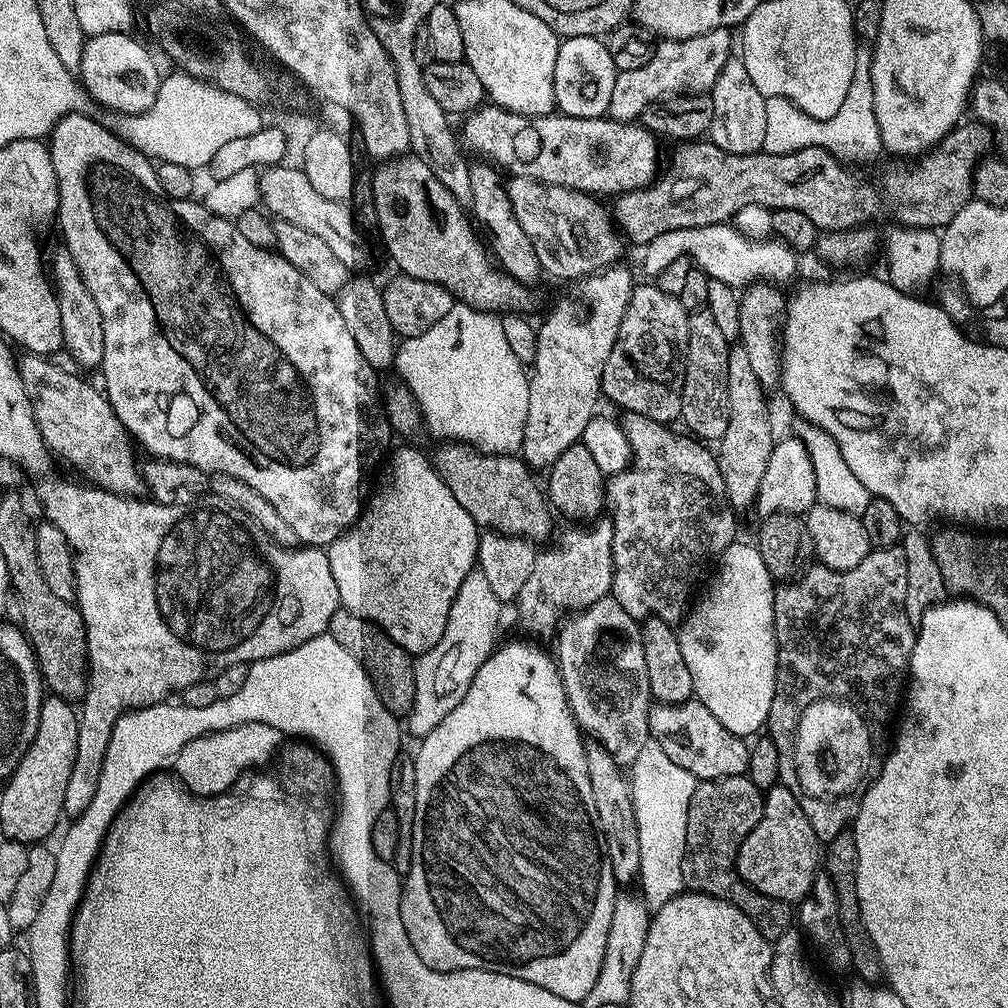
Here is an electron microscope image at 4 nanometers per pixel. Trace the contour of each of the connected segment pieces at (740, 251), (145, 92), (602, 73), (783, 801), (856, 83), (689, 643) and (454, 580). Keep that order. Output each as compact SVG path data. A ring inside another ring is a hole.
M725 222L722 224L712 224L712 248L704 252L704 256L692 256L693 265L704 271L709 279L726 282L735 288L745 288L757 281L767 281L772 284L786 282L793 278L796 272L795 252L787 244L781 243L775 238L766 240L751 239L742 235L735 225Z
M127 32L115 33L112 43L107 36L94 36L82 50L79 77L89 97L104 108L113 108L116 114L139 114L146 111L158 98L162 72L156 69L152 56Z
M569 36L561 39L558 62L554 66L554 98L565 116L594 118L603 116L610 106L617 71L610 50L603 39L595 36Z
M777 786L763 793L764 809L758 826L746 834L736 855L736 872L763 896L778 898L793 906L808 895L814 878L822 868L822 841L814 834L810 818L789 788Z
M857 47L854 78L850 82L850 90L838 112L830 118L816 120L795 108L788 99L777 96L766 98L766 138L763 151L770 154L786 154L803 148L824 148L848 162L872 160L876 155L881 155L878 118L874 114L871 47Z
M733 542L730 546L726 546L724 552L720 553L718 563L715 565L715 568L717 567L716 577L713 578L712 585L705 590L704 597L700 601L697 599L691 605L690 611L679 625L678 635L682 646L682 658L686 658L686 667L690 670L690 678L694 682L695 699L701 700L706 706L706 710L710 710L710 714L714 714L714 718L718 718L718 722L722 722L722 726L726 726L726 730L730 730L735 736L752 738L759 733L756 732L759 728L761 731L767 725L768 715L770 714L770 702L774 698L774 690L776 689L776 627L774 626L776 588L774 587L770 570L766 570L766 562L762 562L762 554L759 547L755 543L740 543Z
M400 448L394 452L387 457L388 469L376 493L369 500L367 497L360 516L333 544L327 545L328 574L334 578L339 607L374 622L398 646L417 657L438 646L442 634L446 634L450 606L458 588L477 567L476 551L481 533L474 518L458 506L458 498L450 494L450 486L442 482L427 455L423 456L416 448Z

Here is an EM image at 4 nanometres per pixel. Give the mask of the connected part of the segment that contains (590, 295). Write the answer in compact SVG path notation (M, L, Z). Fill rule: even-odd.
M611 265L575 281L537 327L520 451L521 459L533 470L550 468L559 455L579 443L586 424L596 414L594 408L600 400L602 372L636 285L631 272L622 265Z

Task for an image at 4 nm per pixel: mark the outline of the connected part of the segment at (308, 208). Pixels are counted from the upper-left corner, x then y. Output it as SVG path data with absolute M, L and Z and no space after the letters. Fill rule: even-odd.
M265 167L259 173L260 199L263 207L275 219L292 222L299 229L310 230L316 237L322 238L334 250L335 257L349 270L363 269L360 267L368 260L368 244L364 241L365 233L352 216L351 207L345 201L318 194L318 190L310 186L310 178L306 178L306 174L299 167L286 167Z

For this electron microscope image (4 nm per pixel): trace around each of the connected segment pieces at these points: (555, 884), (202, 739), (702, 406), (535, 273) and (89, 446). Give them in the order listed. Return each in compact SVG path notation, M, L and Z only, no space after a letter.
M524 640L503 644L493 651L486 662L482 662L478 674L474 674L474 682L470 682L470 690L466 690L466 698L462 698L462 702L458 702L446 718L442 718L440 728L448 728L452 736L440 736L440 728L430 730L430 734L419 741L420 749L414 752L418 798L416 842L410 858L410 870L402 880L402 926L406 926L410 946L418 950L418 958L434 970L457 972L477 968L510 974L526 982L534 982L534 986L542 986L542 990L550 990L550 994L558 994L558 998L583 1002L594 982L598 982L598 970L602 970L610 918L614 914L618 895L606 842L600 825L596 823L598 810L594 810L594 790L590 790L590 774L586 770L586 740L568 705L553 653Z
M264 722L240 723L230 730L193 737L175 756L172 766L179 783L189 786L192 793L206 798L210 794L224 792L242 770L267 767L277 757L285 738L285 733L276 726Z
M702 307L691 311L688 316L688 332L687 332L687 358L684 363L684 380L683 380L683 390L680 397L682 398L682 406L680 407L680 417L683 424L685 423L690 429L688 429L697 439L704 442L718 442L726 432L727 423L729 421L729 403L727 401L727 363L729 361L729 350L731 348L730 341L722 333L722 330L718 327L718 322L714 319L714 314L712 314L708 308Z
M480 162L480 165L470 167L470 186L473 187L473 203L470 207L471 213L477 221L488 220L492 216L492 221L488 224L488 232L492 235L490 240L490 252L495 263L509 276L525 286L533 286L542 277L542 269L539 264L538 254L535 253L534 242L523 232L522 226L516 221L512 208L508 203L507 191L502 187L501 173L497 171L491 163Z
M31 354L21 355L18 360L22 386L32 403L38 430L48 443L48 451L81 468L95 487L105 488L115 496L139 497L145 491L142 468L139 463L136 465L133 441L114 414L108 397L97 385L95 388L87 384L82 377L52 362Z

